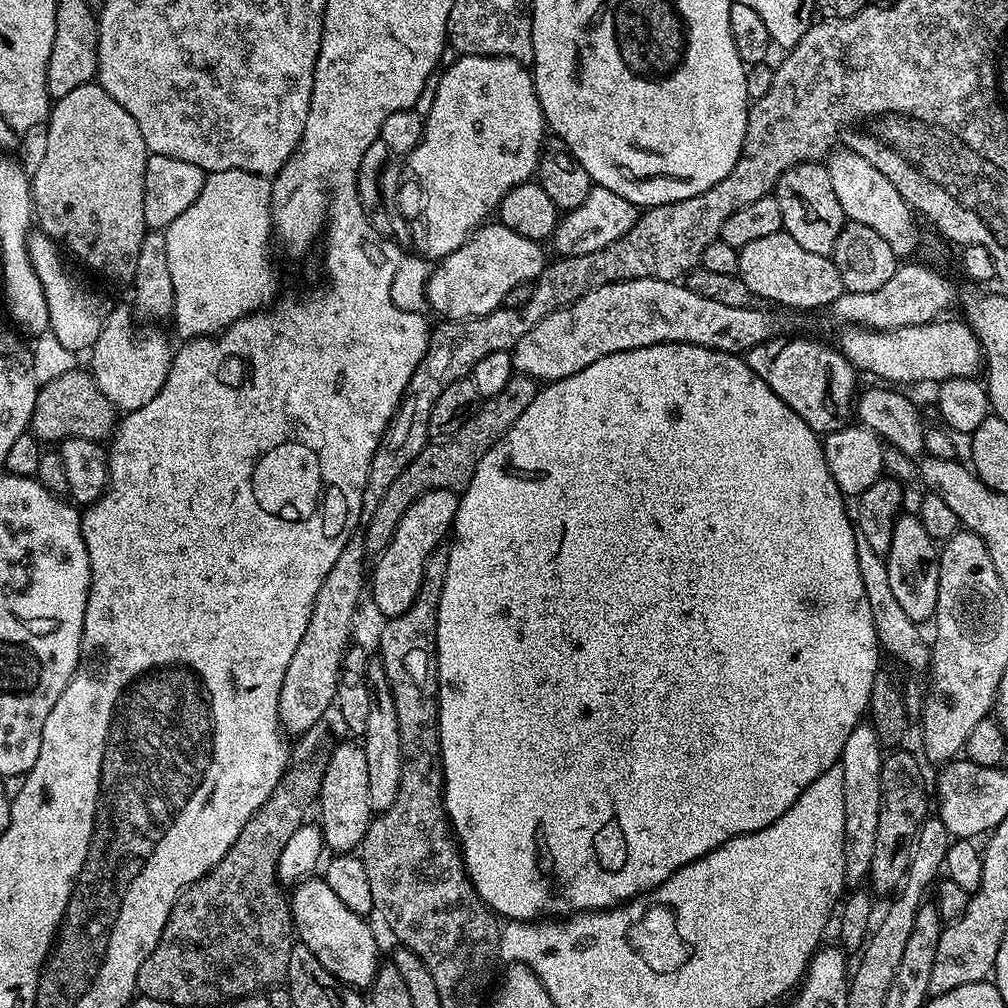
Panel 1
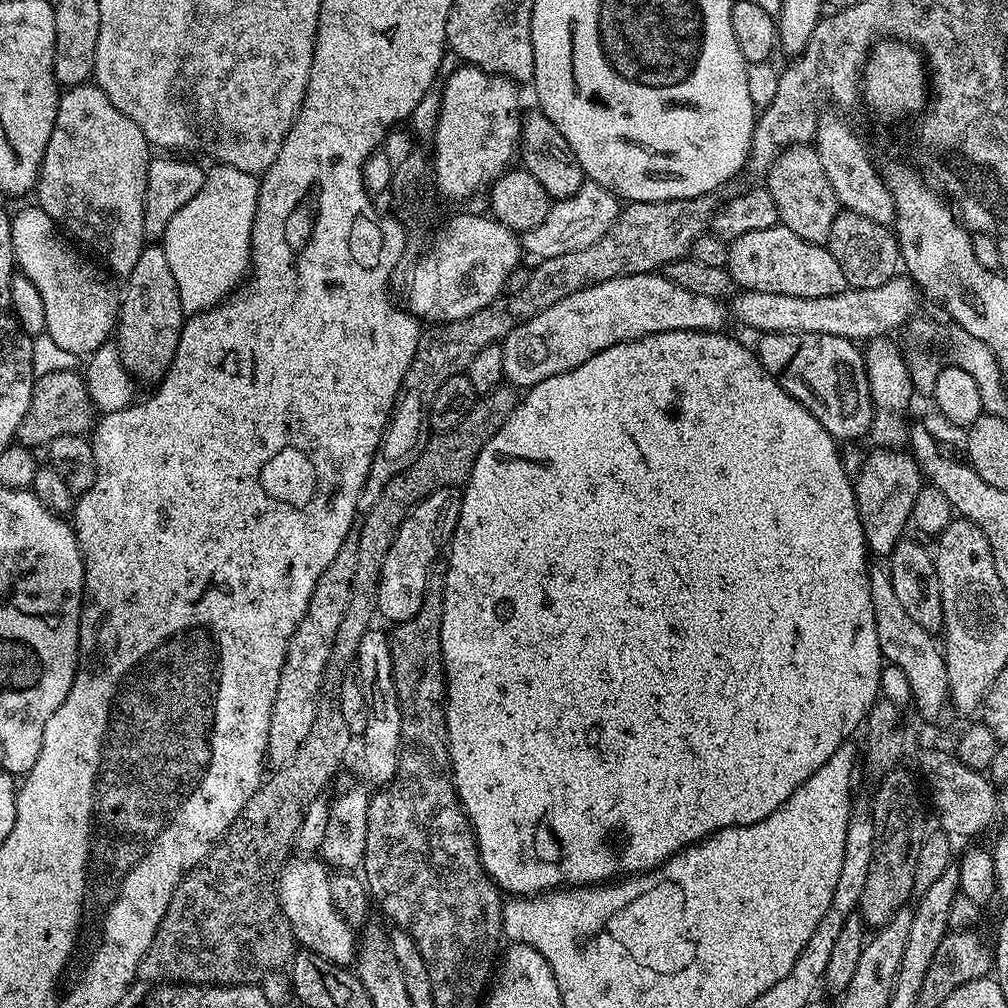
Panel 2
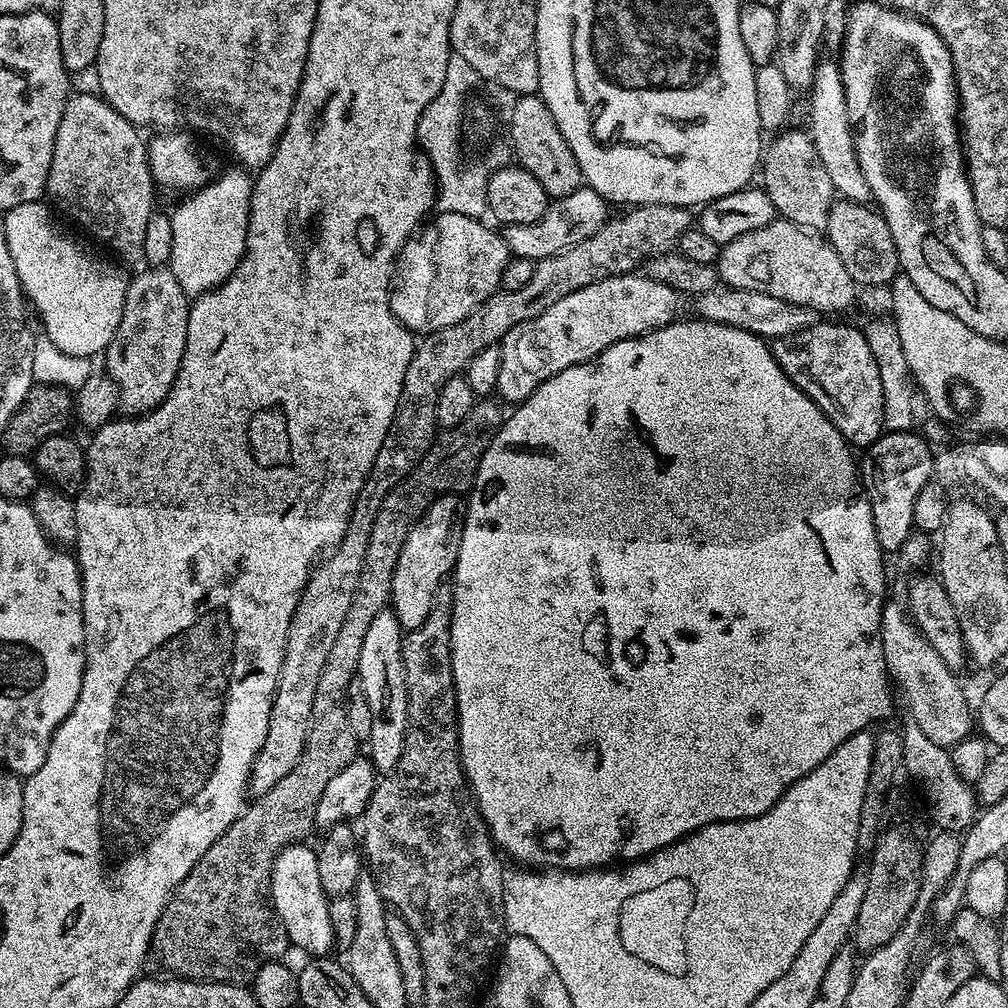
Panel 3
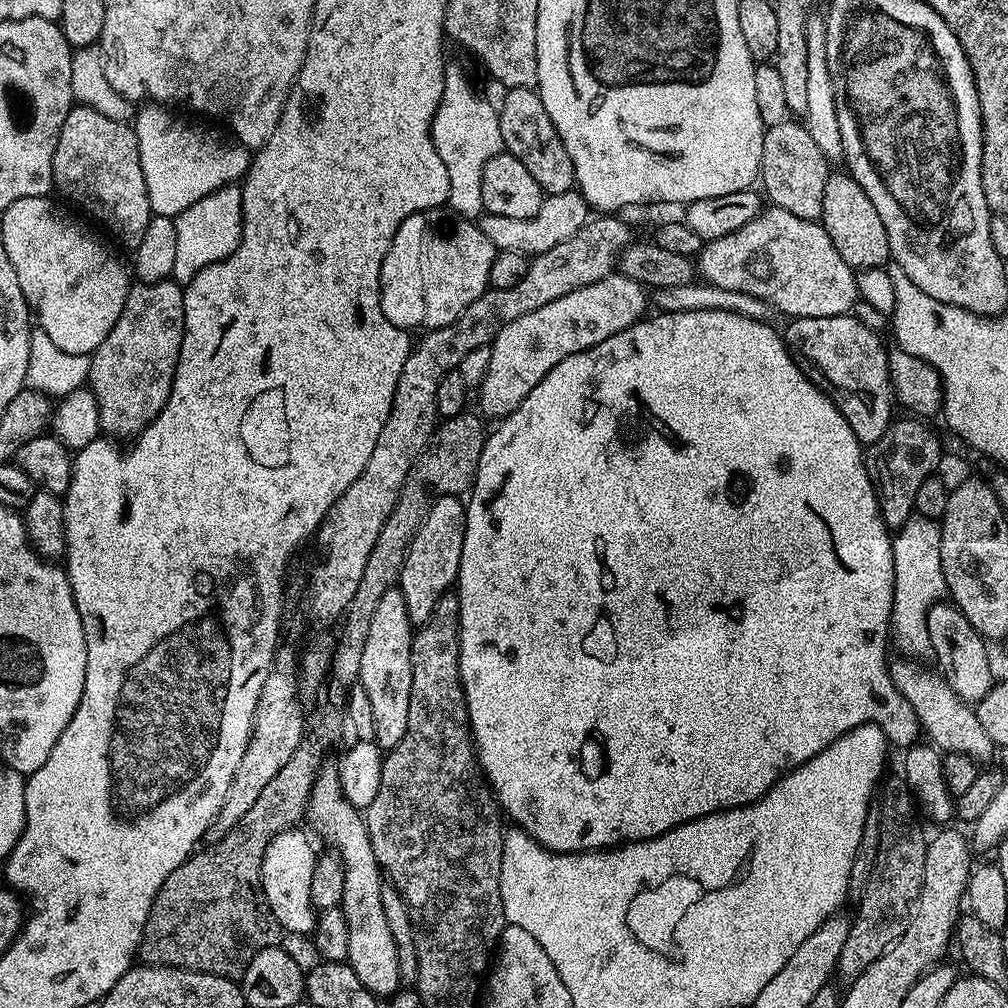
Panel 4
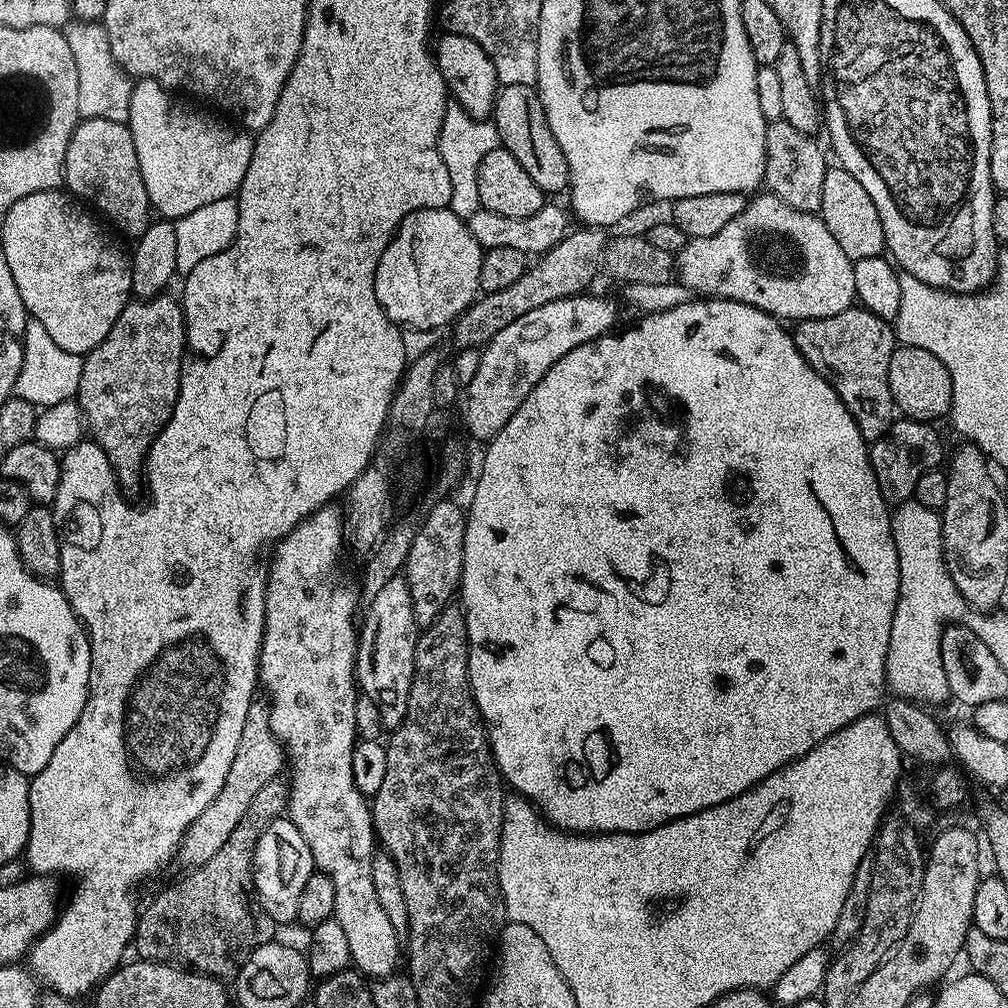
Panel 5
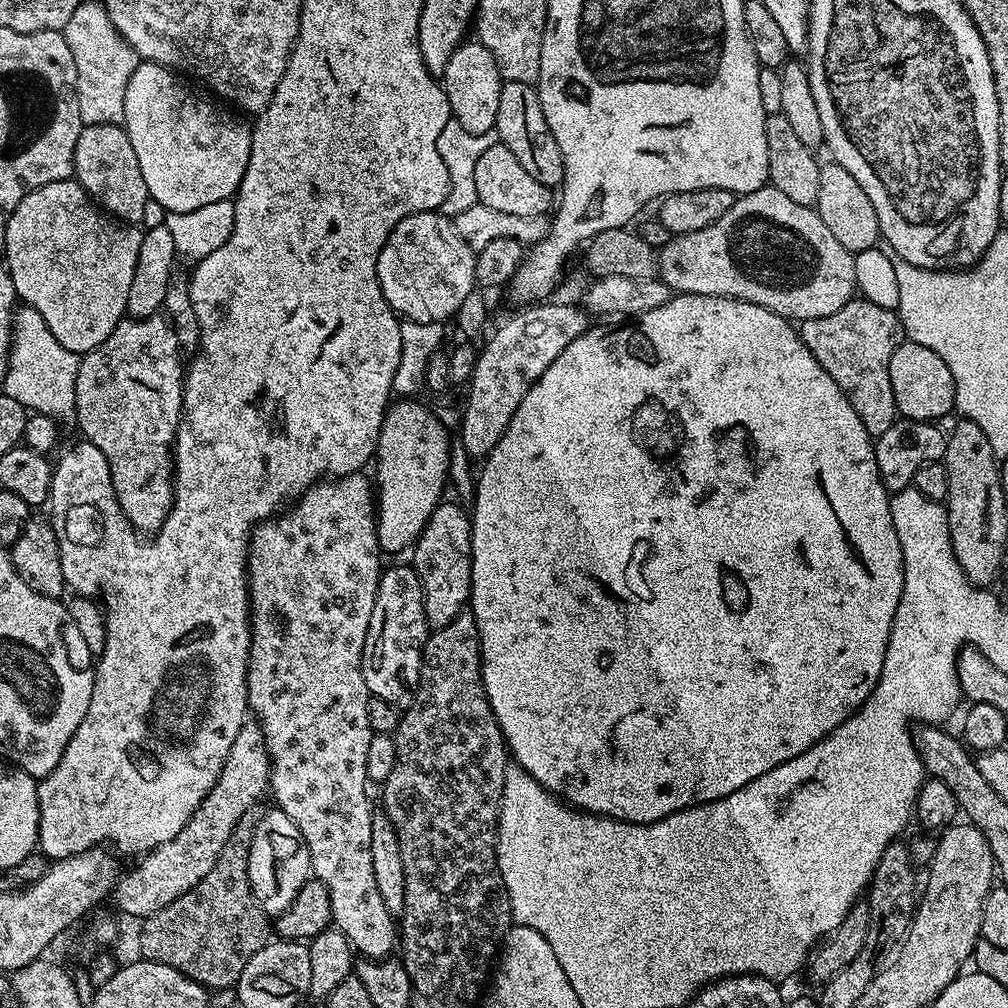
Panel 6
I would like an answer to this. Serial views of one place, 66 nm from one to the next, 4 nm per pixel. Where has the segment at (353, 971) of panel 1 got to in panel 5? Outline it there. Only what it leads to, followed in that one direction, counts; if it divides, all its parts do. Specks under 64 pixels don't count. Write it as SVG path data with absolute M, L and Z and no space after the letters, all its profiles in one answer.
M281 818L270 822L270 826L262 830L254 850L252 877L256 883L256 899L277 925L284 926L299 917L302 890L313 871L310 846L306 846L306 838L298 834L298 826L294 826L292 820Z

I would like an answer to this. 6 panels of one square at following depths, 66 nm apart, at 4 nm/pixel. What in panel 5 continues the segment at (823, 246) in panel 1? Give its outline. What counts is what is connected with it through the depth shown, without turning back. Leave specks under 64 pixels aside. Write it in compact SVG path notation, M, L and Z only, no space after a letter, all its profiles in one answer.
M783 118L771 121L764 141L764 184L767 191L782 198L786 206L816 214L822 206L822 181L830 164L824 161L823 150L812 139L809 133L794 130Z

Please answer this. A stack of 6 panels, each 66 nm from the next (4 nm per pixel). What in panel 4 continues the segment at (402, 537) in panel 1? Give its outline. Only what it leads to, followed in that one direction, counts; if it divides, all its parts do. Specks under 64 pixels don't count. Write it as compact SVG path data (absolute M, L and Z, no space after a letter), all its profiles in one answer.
M460 496L438 498L438 502L430 506L422 526L410 542L408 553L402 562L398 587L404 599L406 614L414 626L425 624L430 614L434 614L438 598L442 598L442 594L455 585L462 562L462 542L467 513L465 501Z

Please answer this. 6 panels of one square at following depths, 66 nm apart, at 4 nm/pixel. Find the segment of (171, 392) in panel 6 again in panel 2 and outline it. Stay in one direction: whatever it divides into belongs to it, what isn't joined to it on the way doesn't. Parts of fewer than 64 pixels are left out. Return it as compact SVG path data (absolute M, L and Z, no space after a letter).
M145 246L138 262L134 265L134 270L126 278L125 284L128 285L122 288L120 315L114 333L114 343L120 350L122 362L137 381L159 382L164 379L165 372L172 365L186 319L182 298L178 298L178 282L174 282L174 273L170 270L170 261L166 258L163 247Z

